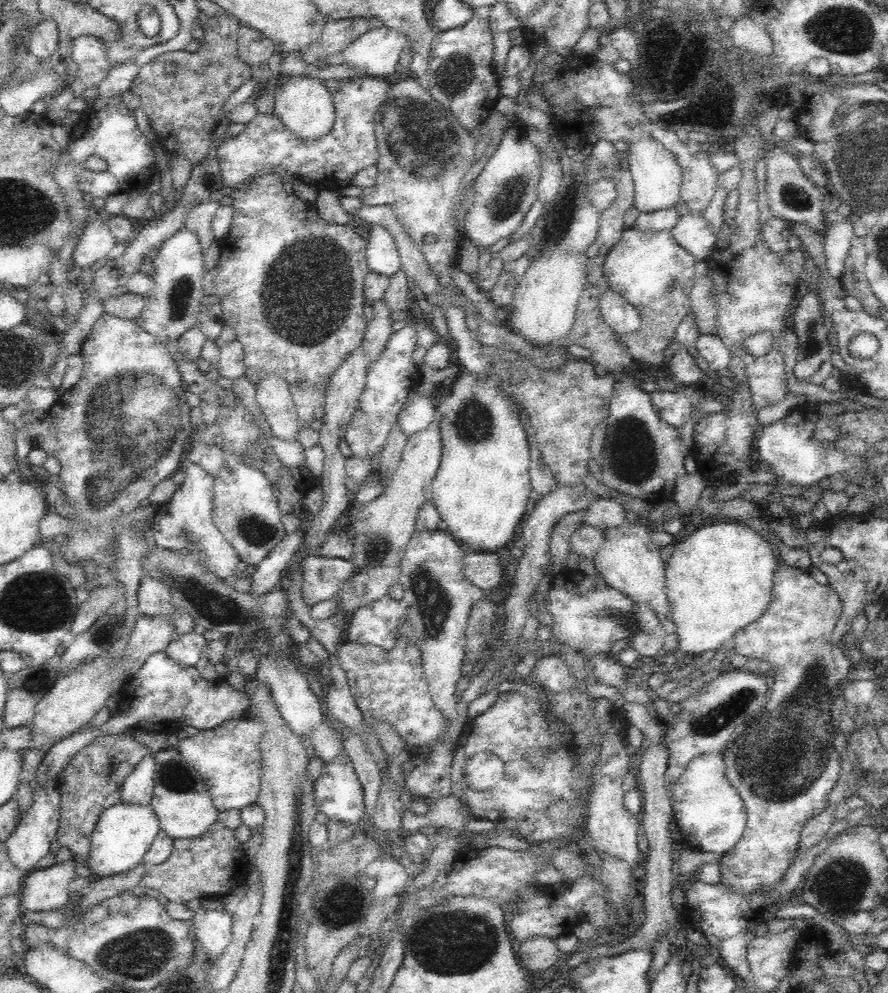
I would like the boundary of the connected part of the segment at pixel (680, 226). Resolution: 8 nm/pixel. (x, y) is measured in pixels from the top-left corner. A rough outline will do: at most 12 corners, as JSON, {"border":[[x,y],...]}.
{"border":[[702,212],[682,215],[671,228],[697,261],[718,246]]}

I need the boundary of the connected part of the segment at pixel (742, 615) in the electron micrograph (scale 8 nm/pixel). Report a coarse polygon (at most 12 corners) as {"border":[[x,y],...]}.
{"border":[[742,523],[700,526],[665,563],[685,654],[760,618],[777,568]]}

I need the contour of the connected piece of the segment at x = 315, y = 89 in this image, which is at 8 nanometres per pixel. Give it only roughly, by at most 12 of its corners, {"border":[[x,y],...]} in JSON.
{"border":[[311,73],[283,76],[274,117],[302,140],[334,127],[334,94]]}

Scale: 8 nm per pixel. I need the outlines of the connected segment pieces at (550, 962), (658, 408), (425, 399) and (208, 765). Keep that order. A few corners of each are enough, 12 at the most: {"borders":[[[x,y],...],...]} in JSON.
{"borders":[[[526,938],[518,958],[530,976],[552,968],[555,939]],[[677,389],[650,394],[662,422],[680,428],[692,414],[692,402]],[[410,391],[397,421],[406,436],[431,423],[432,396]],[[246,715],[178,740],[219,811],[256,802],[264,724]]]}

